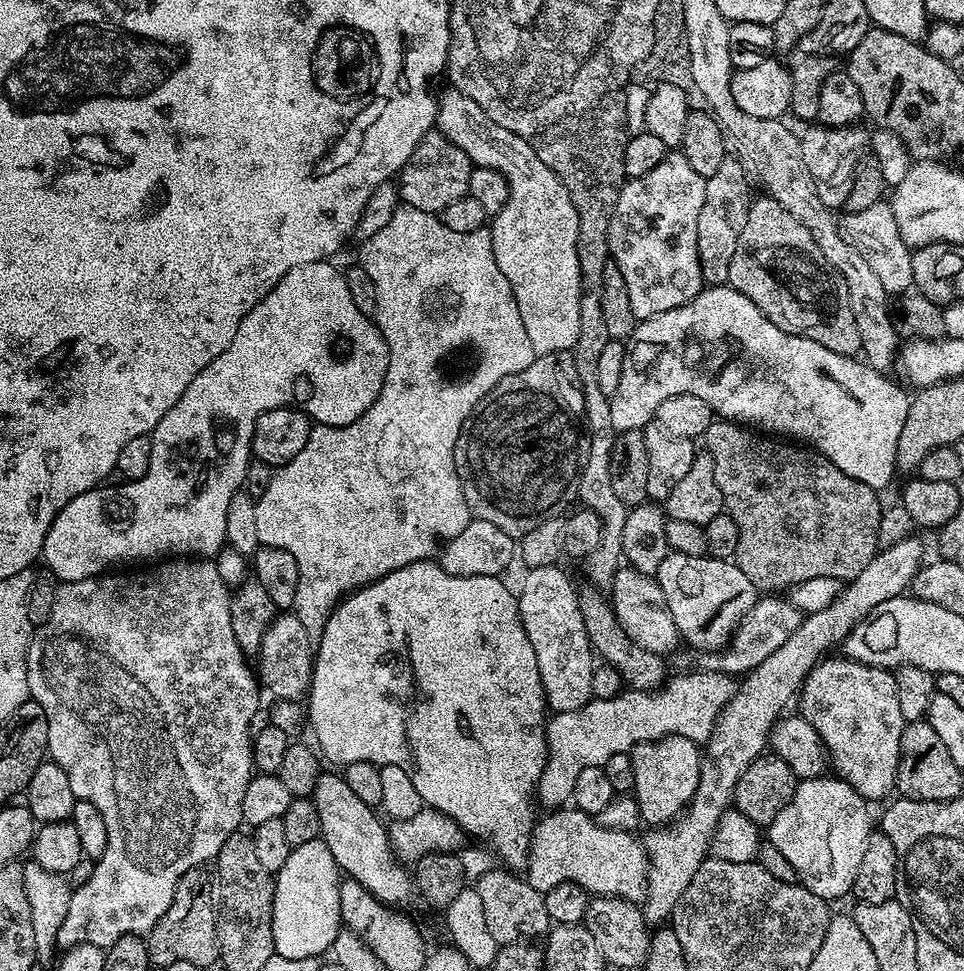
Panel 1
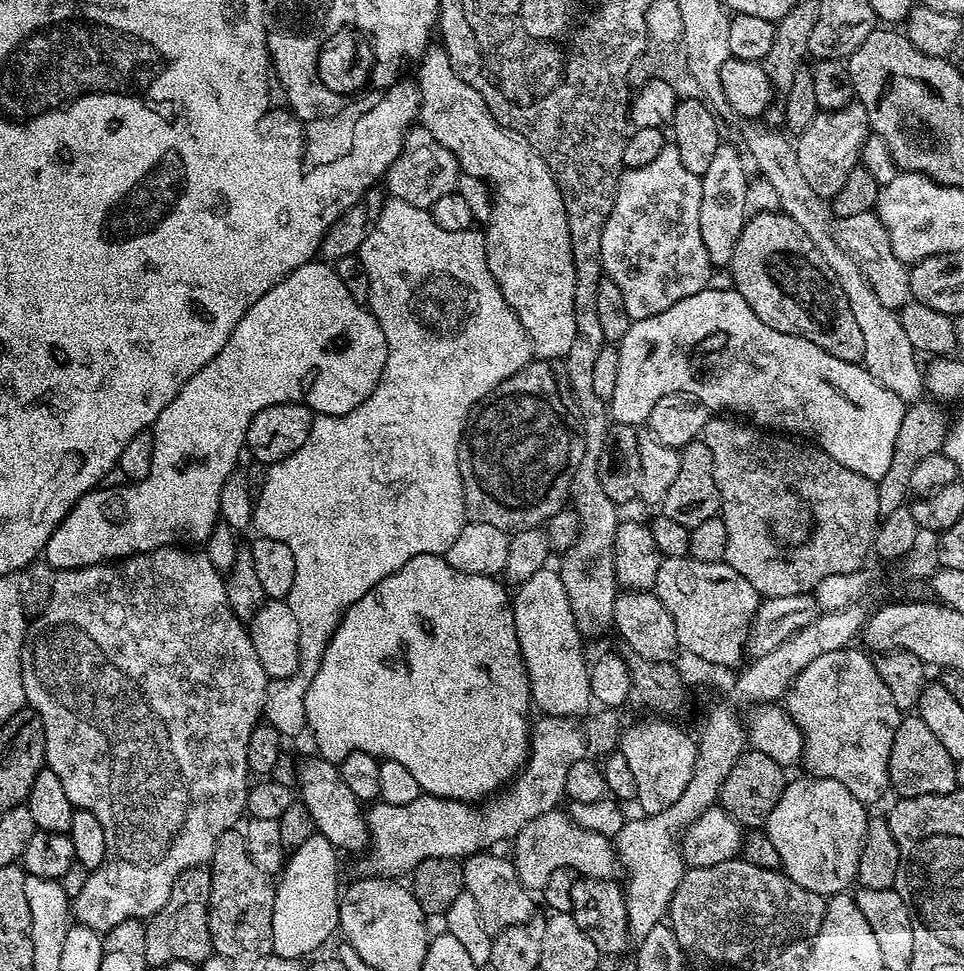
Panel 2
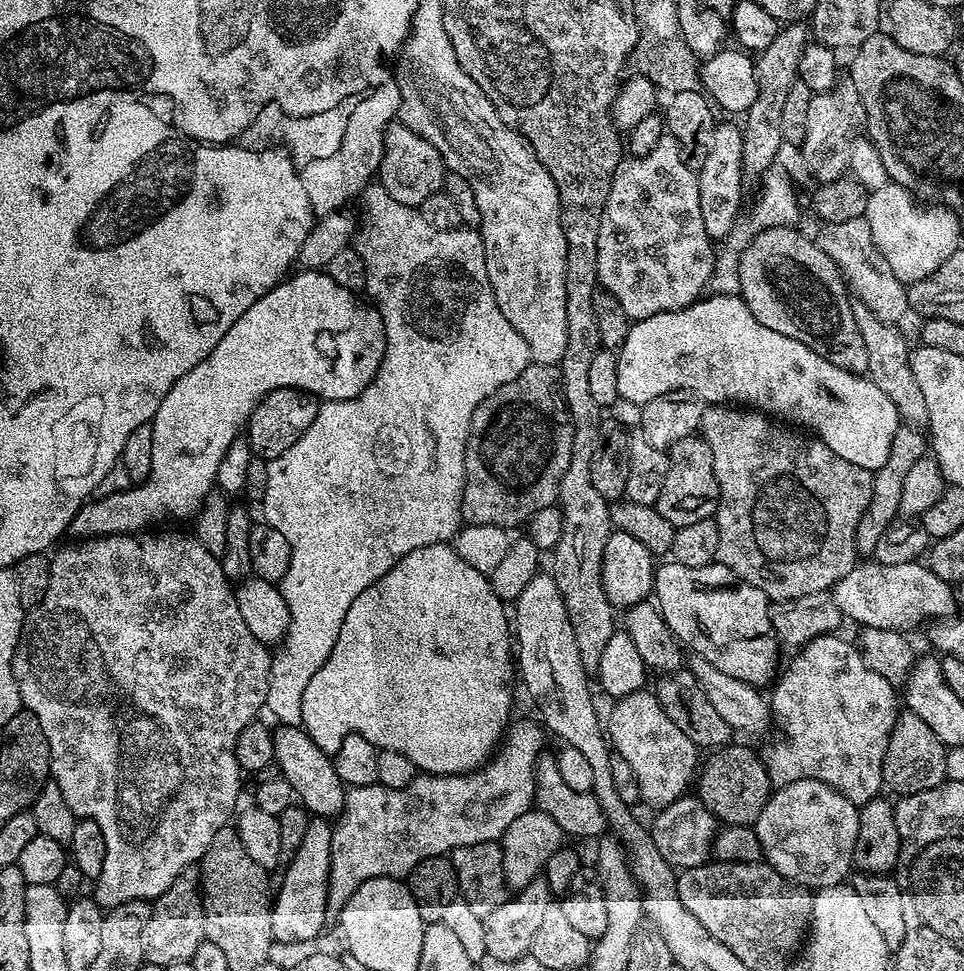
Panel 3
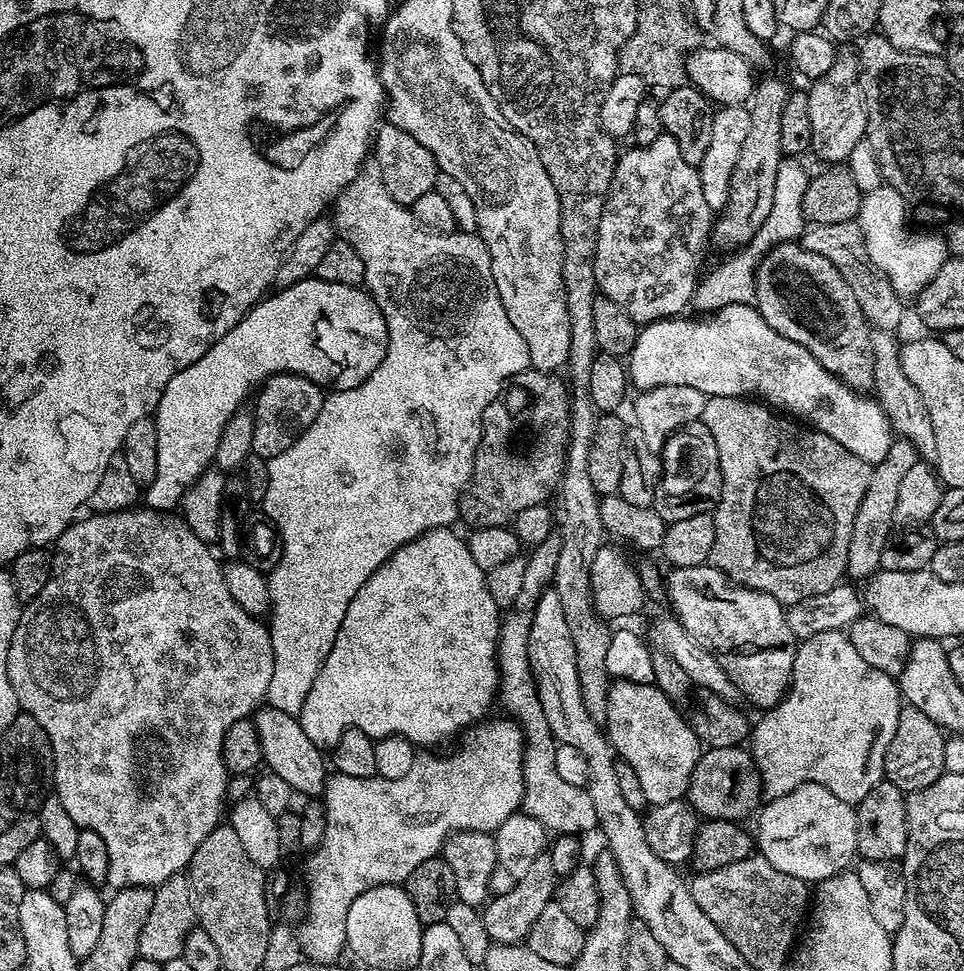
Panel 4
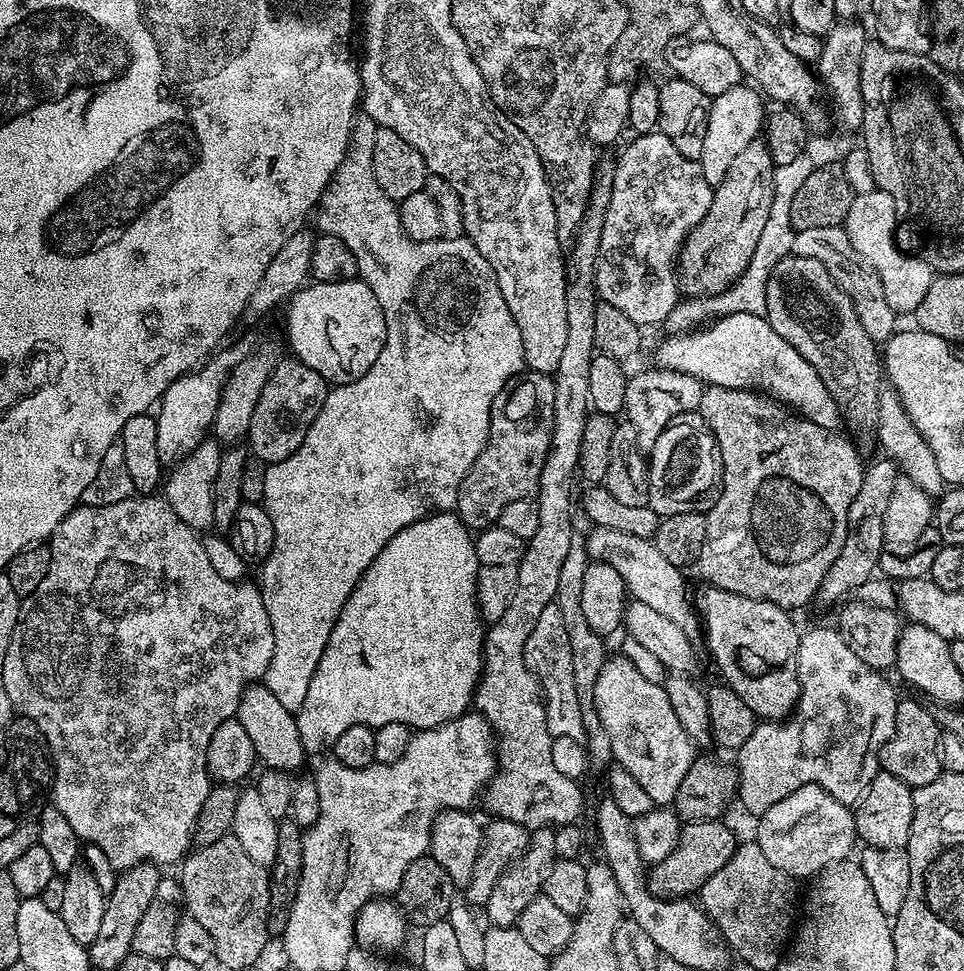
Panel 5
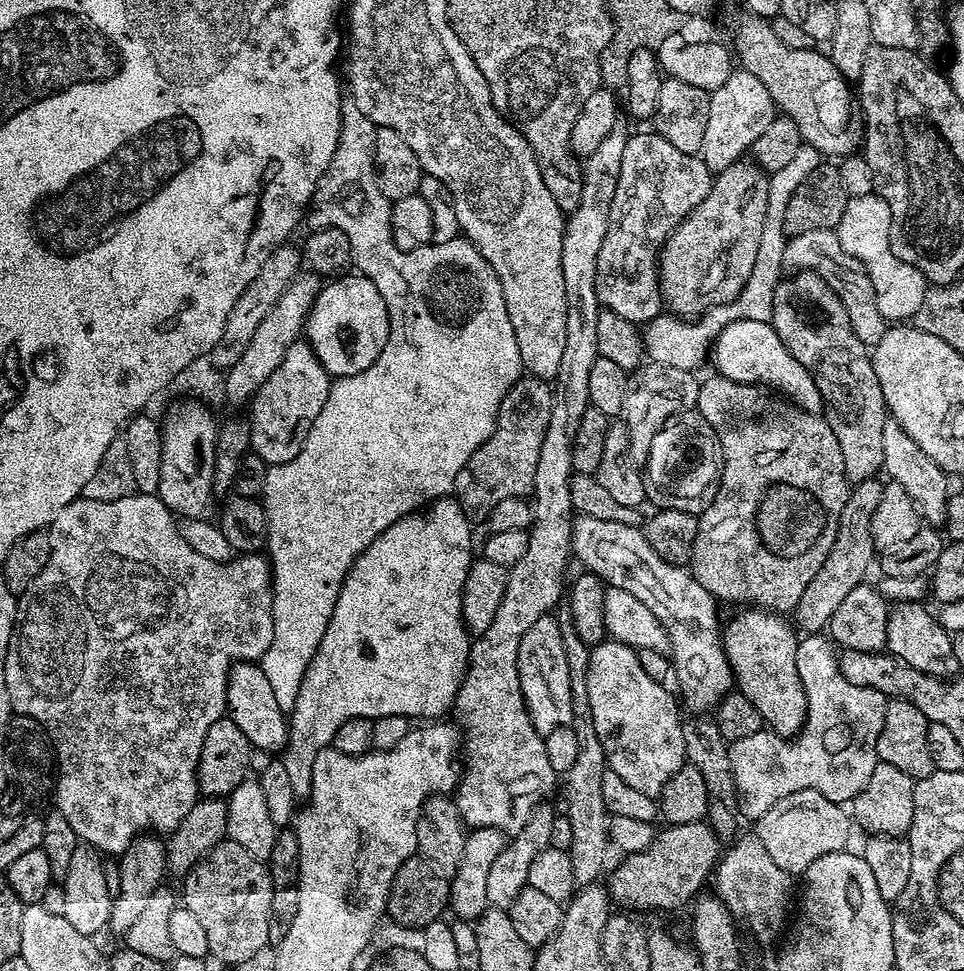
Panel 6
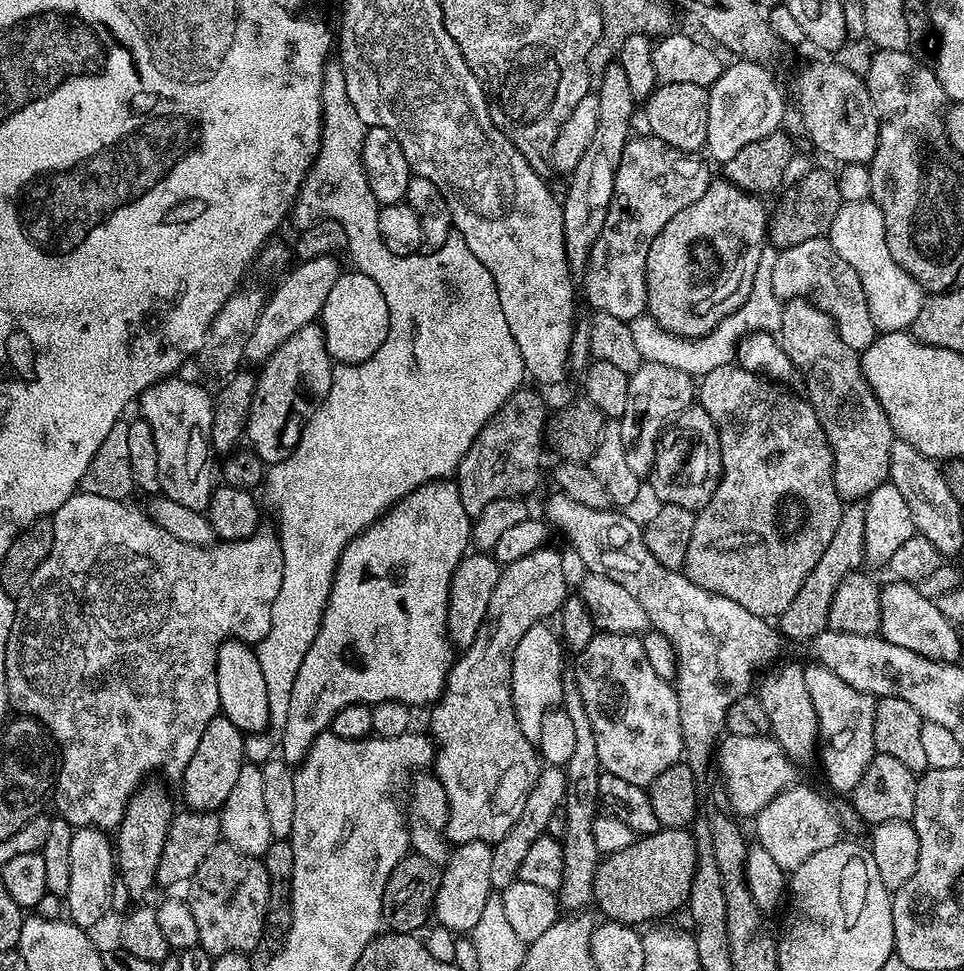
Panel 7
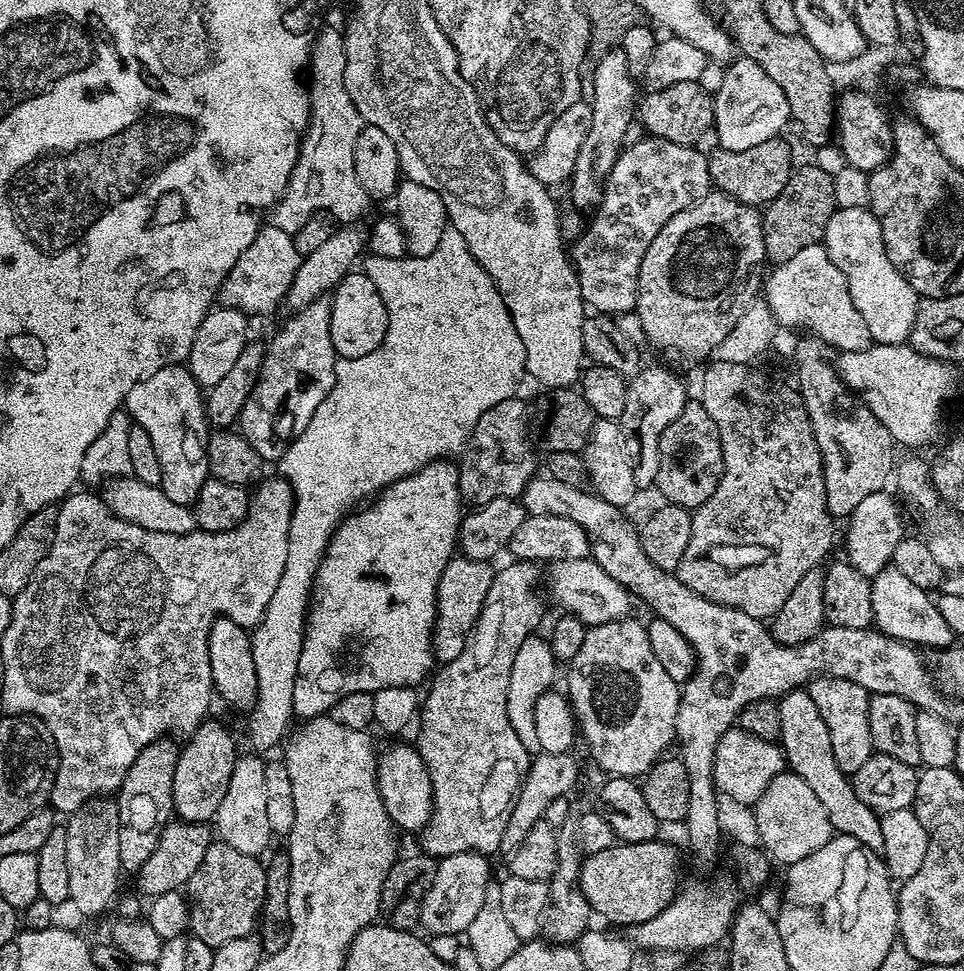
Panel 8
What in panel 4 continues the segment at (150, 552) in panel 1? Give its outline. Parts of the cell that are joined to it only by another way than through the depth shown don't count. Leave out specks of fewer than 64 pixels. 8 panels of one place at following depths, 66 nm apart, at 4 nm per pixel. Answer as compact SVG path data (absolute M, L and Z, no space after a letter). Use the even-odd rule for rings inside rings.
M309 278L291 284L289 288L273 291L254 305L231 330L222 334L222 338L218 338L218 342L214 342L214 346L210 346L210 350L194 362L194 366L178 370L174 378L166 382L166 390L162 390L162 398L154 413L158 430L158 474L154 474L154 482L143 489L143 503L158 512L172 512L175 504L177 507L183 501L190 485L213 467L226 422L230 422L230 418L245 407L244 399L248 395L249 399L254 389L275 373L305 376L325 390L341 392L366 382L366 378L374 374L378 362L382 362L387 349L386 318L382 318L378 302L374 302L363 287Z

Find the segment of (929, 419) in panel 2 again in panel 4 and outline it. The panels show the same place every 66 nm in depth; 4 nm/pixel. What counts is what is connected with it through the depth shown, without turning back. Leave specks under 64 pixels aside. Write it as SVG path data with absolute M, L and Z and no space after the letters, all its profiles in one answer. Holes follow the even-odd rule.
M893 439L890 450L886 450L886 458L872 468L870 486L866 486L866 494L862 498L862 506L858 506L858 514L854 514L854 530L850 534L850 550L846 554L848 563L847 575L853 581L863 581L865 578L875 576L881 571L882 550L893 535L894 505L898 502L898 489L902 477L910 466L918 463L916 448L908 440ZM892 532L892 533L891 533ZM856 579L856 580L855 580Z

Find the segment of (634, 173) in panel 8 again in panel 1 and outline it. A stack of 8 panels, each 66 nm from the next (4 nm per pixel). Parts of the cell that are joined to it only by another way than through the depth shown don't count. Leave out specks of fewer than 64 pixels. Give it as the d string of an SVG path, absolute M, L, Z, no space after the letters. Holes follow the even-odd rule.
M680 150L669 151L668 155L662 158L662 162L658 162L658 166L654 166L654 170L650 170L649 173L641 176L625 179L623 186L620 187L618 206L614 206L614 214L610 218L608 255L611 263L616 264L618 270L622 270L622 279L626 281L626 291L630 294L630 306L634 309L637 321L649 320L658 314L666 314L666 310L686 306L686 302L693 300L705 285L702 270L700 269L700 259L698 258L698 213L702 210L702 201L704 199L706 199L706 177L698 174L690 167L690 162L686 162L684 153Z

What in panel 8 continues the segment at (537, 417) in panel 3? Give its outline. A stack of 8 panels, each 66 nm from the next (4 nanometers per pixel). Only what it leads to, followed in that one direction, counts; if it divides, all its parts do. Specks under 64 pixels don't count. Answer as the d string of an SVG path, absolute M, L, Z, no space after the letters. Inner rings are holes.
M515 395L509 400L498 402L498 406L490 406L490 410L478 418L478 426L474 426L464 451L459 453L460 499L465 505L482 506L486 502L494 502L494 498L515 500L523 497L524 487L537 475L536 456L532 453L534 440L528 437L528 408L520 399L519 395Z

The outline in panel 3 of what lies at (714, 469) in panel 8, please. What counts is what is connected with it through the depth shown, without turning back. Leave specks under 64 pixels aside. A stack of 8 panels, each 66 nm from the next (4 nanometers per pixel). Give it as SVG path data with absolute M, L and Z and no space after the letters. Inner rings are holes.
M693 434L682 438L668 452L668 474L662 494L655 504L655 508L660 511L662 518L666 518L677 528L690 526L690 522L702 522L715 517L716 508L720 504L720 487L714 474L714 454L710 454L710 446L704 441L703 435Z

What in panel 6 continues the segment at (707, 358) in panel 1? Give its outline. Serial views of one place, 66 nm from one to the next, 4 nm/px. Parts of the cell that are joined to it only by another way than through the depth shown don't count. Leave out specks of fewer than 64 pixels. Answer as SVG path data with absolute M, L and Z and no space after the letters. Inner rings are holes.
M739 320L726 326L726 330L718 334L715 344L712 345L710 356L713 361L716 359L715 371L719 375L734 382L775 390L802 410L823 413L822 394L818 394L818 386L814 386L810 370L806 370L806 366L802 366L802 362L798 362L798 358L794 358L790 350L786 350L782 338L778 338L771 323Z

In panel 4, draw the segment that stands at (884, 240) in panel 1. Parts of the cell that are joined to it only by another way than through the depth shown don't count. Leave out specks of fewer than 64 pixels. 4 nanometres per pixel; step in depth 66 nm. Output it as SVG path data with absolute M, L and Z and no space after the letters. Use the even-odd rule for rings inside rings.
M855 220L805 227L802 243L806 250L814 250L814 254L822 254L822 258L830 258L830 262L834 262L838 274L846 278L846 286L854 290L854 298L858 298L862 314L875 331L890 333L897 331L896 327L904 320L905 301L890 286L887 278L870 262L862 230L856 225Z

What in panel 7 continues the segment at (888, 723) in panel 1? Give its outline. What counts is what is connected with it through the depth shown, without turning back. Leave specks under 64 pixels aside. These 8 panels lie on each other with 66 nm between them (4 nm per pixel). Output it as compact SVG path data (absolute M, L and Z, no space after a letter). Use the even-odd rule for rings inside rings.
M812 662L804 668L806 687L810 689L810 699L814 702L814 710L818 714L818 730L820 739L818 741L818 761L824 767L824 772L828 775L828 784L836 792L851 794L854 786L862 778L866 766L870 766L872 757L877 755L874 746L874 714L876 713L877 697L862 690L854 690L854 686L846 686L838 674L830 674L826 666ZM725 735L718 744L718 764L719 760L720 776L732 803L731 811L740 818L755 818L766 806L770 806L772 799L795 781L792 779L798 771L797 765L771 735L750 738Z

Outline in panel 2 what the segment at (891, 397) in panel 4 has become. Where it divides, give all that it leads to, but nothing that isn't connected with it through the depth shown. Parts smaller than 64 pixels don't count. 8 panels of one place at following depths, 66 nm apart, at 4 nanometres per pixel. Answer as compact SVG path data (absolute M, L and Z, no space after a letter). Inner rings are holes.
M744 122L740 128L740 140L743 151L747 159L756 163L756 168L761 177L774 186L778 193L780 202L779 209L794 218L806 234L810 234L810 242L822 250L822 258L826 258L830 270L842 282L842 294L850 302L850 310L854 318L858 321L858 326L862 330L862 346L864 347L863 366L886 390L894 390L898 398L905 402L915 402L925 395L926 376L922 371L922 364L918 361L918 353L914 346L910 346L910 338L906 338L906 330L902 330L902 322L899 315L893 309L882 306L878 294L874 294L874 286L862 274L858 262L850 253L836 241L834 235L834 217L829 201L823 196L814 194L810 182L806 182L806 177L802 174L802 169L798 166L796 149L793 141L783 131L773 130L771 127L763 126L759 128L759 123Z

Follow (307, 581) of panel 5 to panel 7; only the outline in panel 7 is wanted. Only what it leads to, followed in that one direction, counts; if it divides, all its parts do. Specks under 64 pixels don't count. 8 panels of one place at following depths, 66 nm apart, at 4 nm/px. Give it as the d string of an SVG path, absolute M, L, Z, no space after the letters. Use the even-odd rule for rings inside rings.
M329 62L324 66L324 133L320 139L320 152L312 162L312 168L306 174L304 184L300 187L300 193L296 196L296 202L292 206L290 213L290 224L296 227L296 230L303 230L312 224L324 219L334 219L341 223L348 235L347 254L352 255L355 271L366 274L366 278L374 278L374 283L378 285L378 290L382 290L382 298L386 298L386 310L390 310L390 326L386 334L386 342L382 342L380 349L373 354L370 359L361 364L341 364L333 367L332 385L326 394L326 398L318 407L308 424L302 430L298 446L282 462L271 465L266 472L266 489L268 488L268 500L272 503L272 508L276 511L276 525L274 531L280 537L282 546L282 587L278 589L278 598L274 598L274 606L270 610L270 632L266 638L262 638L260 643L255 645L258 666L262 666L262 674L266 678L266 702L268 703L268 722L276 730L283 730L286 726L286 718L290 714L290 690L294 690L294 678L298 678L298 669L302 666L302 658L306 658L306 650L310 650L310 642L320 629L320 623L324 617L324 611L328 605L328 595L334 582L336 573L336 564L340 560L342 550L358 534L362 534L374 523L380 519L384 513L389 512L395 504L402 498L406 498L414 490L418 490L422 485L429 484L431 480L446 480L455 473L456 467L466 458L466 450L478 438L478 434L490 422L492 415L501 408L525 383L526 373L522 354L514 342L514 338L508 334L506 326L506 314L502 314L502 306L498 302L498 290L490 270L474 258L470 246L459 236L453 234L449 236L446 243L441 248L425 251L423 254L414 256L399 256L390 254L386 250L386 242L382 242L382 234L378 234L378 214L381 205L374 198L370 190L370 182L366 182L366 170L362 163L362 144L364 142L364 133L366 125L362 118L358 118L358 110L354 110L354 102L350 102L350 94L346 94L346 74L342 74L342 66L338 62Z

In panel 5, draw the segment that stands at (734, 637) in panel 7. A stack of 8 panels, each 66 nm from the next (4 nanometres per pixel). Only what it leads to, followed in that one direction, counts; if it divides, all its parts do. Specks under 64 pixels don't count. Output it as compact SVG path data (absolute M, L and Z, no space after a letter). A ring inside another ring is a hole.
M593 527L591 531L587 533L586 536L586 547L588 550L588 555L593 561L605 564L606 566L614 566L614 570L618 570L618 575L622 577L622 582L624 583L627 595L631 599L637 600L638 602L646 602L646 606L651 606L653 610L658 610L658 614L663 614L664 617L670 618L670 622L674 622L676 625L680 626L684 632L689 634L695 633L694 630L698 628L698 613L694 607L693 601L690 599L690 592L688 596L688 588L684 585L684 575L685 573L679 568L675 568L668 559L662 555L658 550L658 546L652 540L647 540L646 538L634 538L634 534L622 534L622 530L606 530L605 528Z

